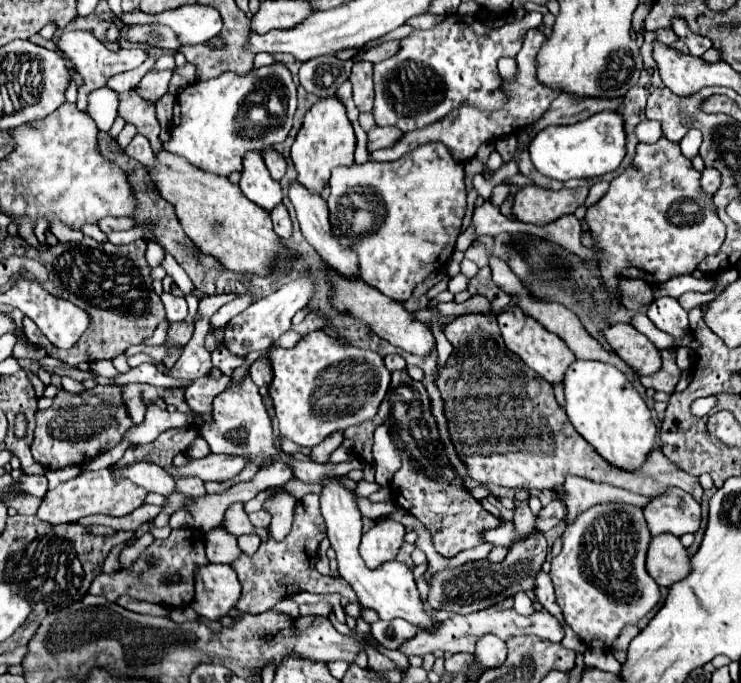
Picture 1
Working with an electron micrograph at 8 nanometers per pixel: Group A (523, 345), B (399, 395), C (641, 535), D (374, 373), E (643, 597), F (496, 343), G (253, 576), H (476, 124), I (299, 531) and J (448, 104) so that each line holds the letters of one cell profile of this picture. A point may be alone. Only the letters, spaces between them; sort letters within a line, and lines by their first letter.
A
B
C E
D
F
G I
H
J

